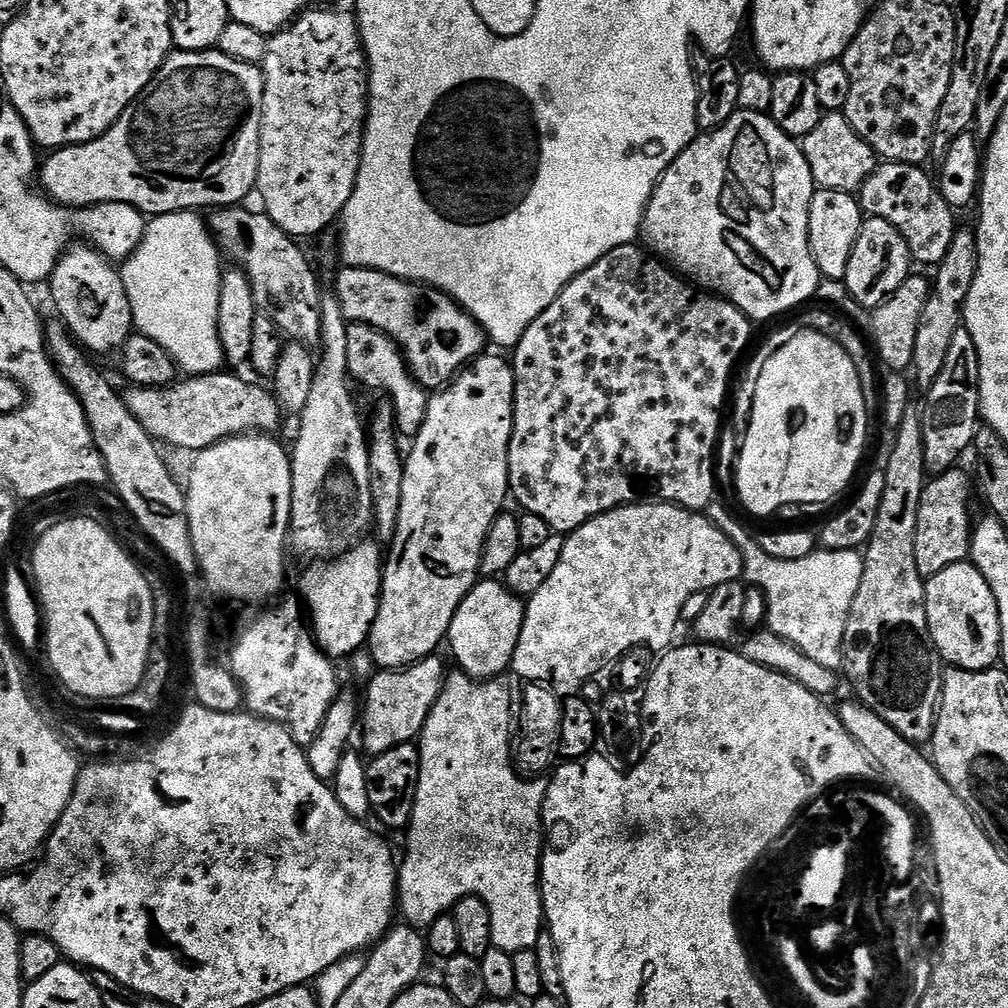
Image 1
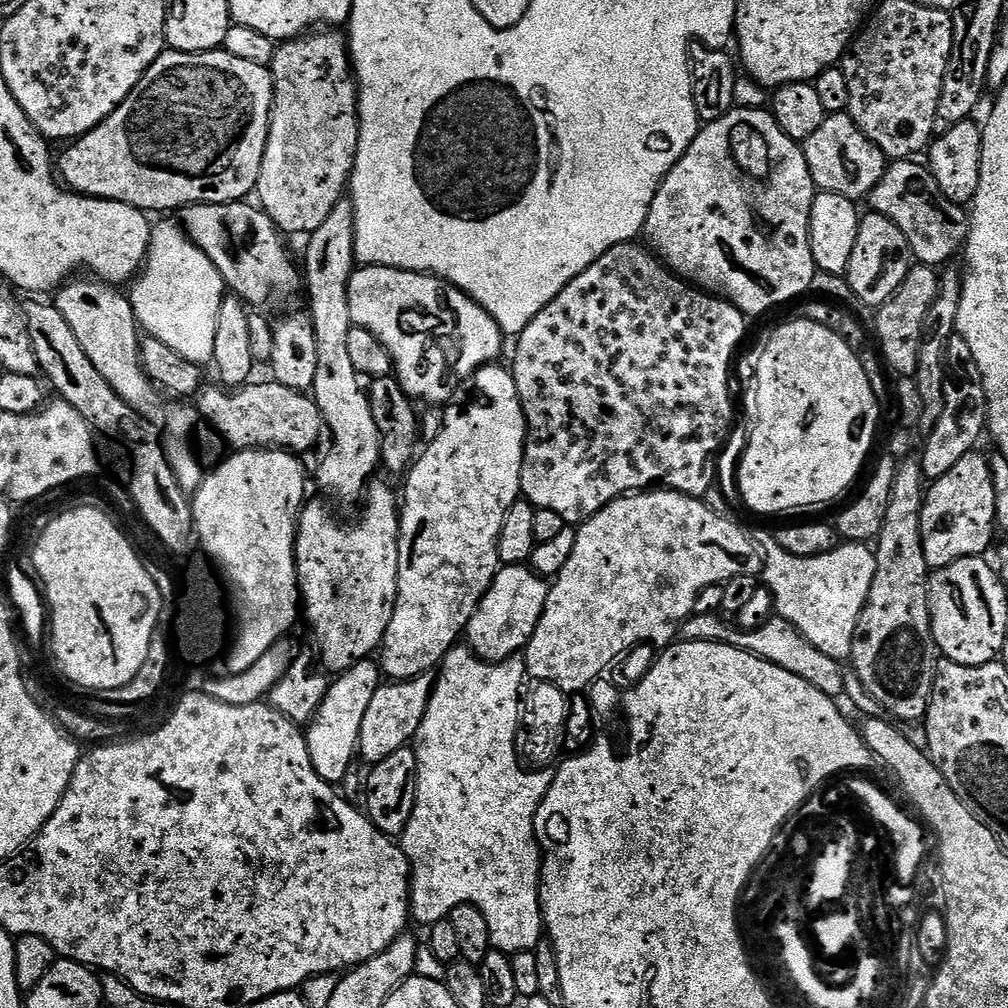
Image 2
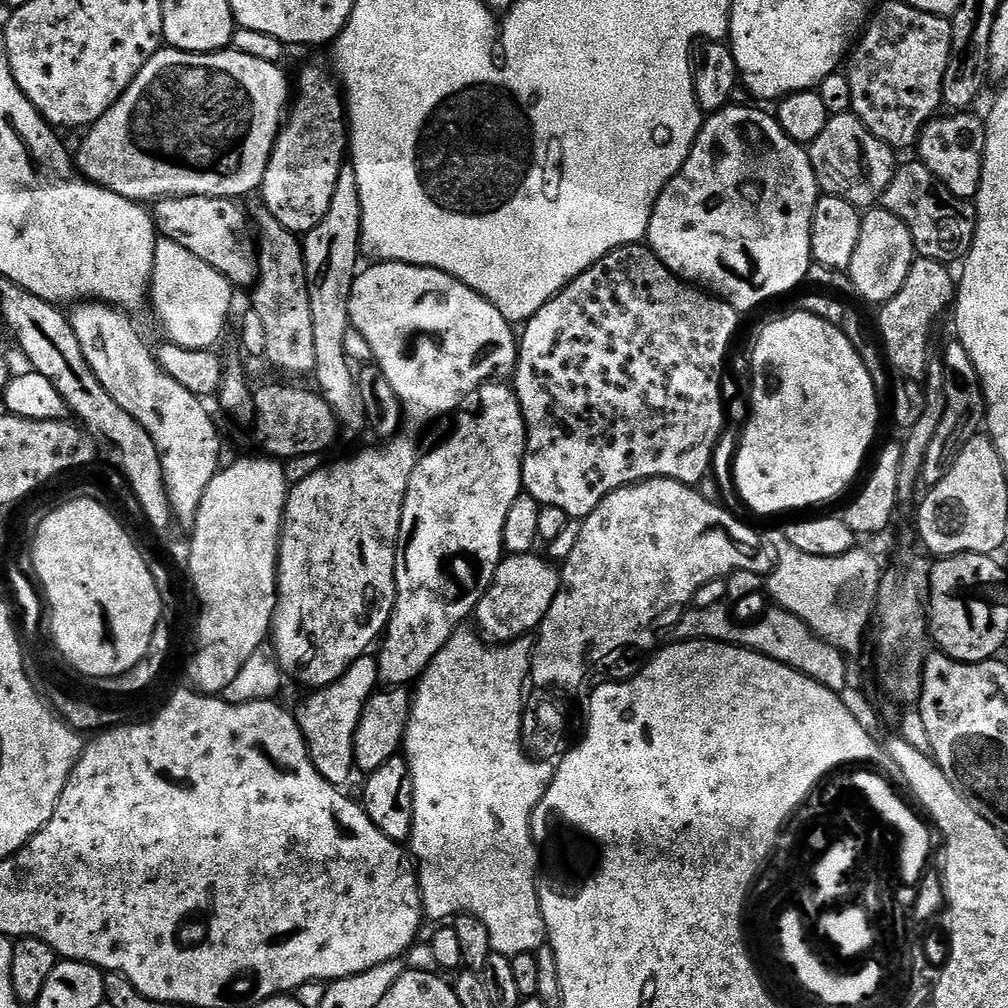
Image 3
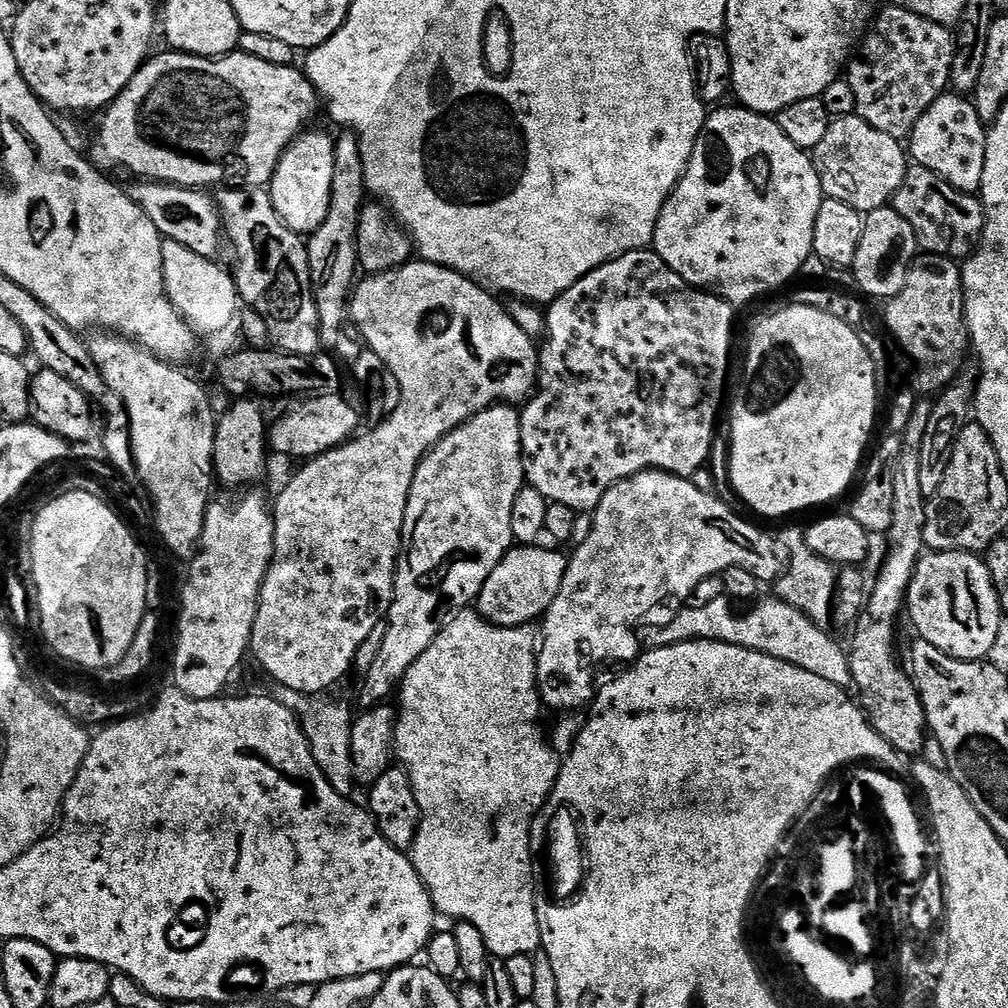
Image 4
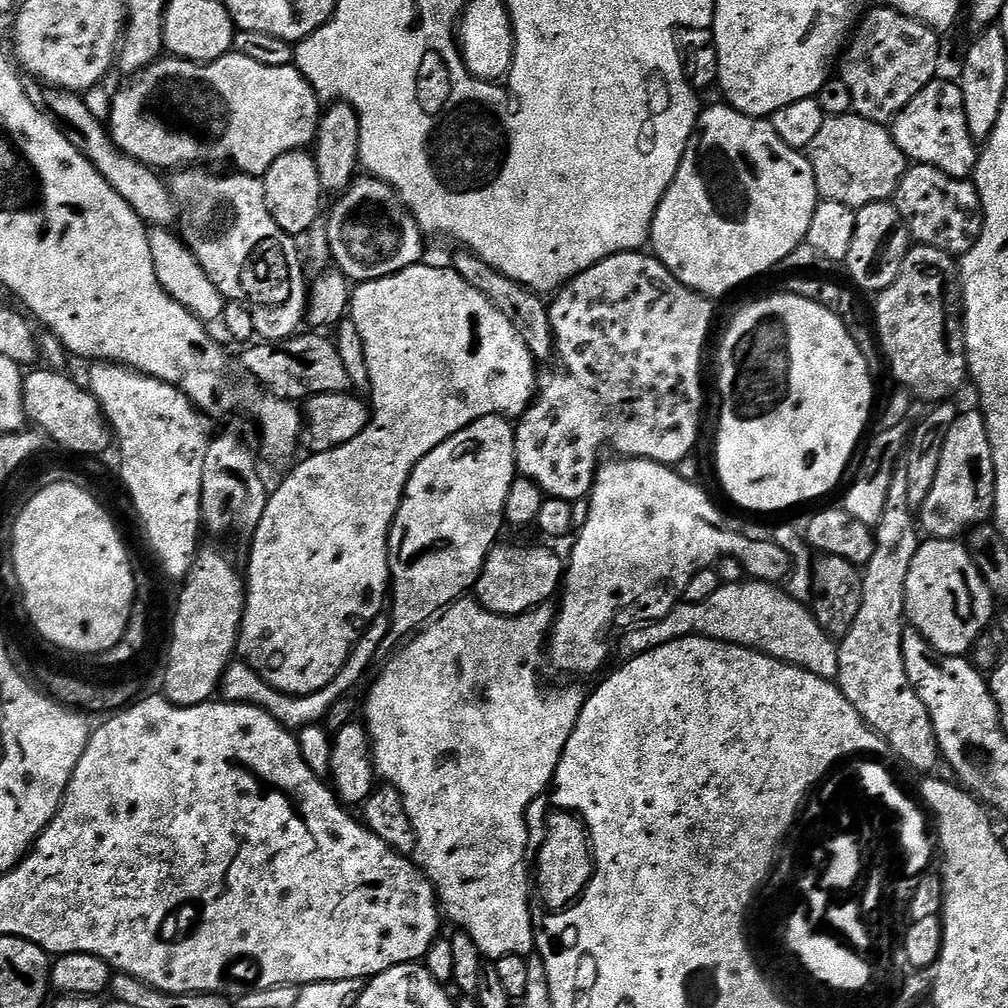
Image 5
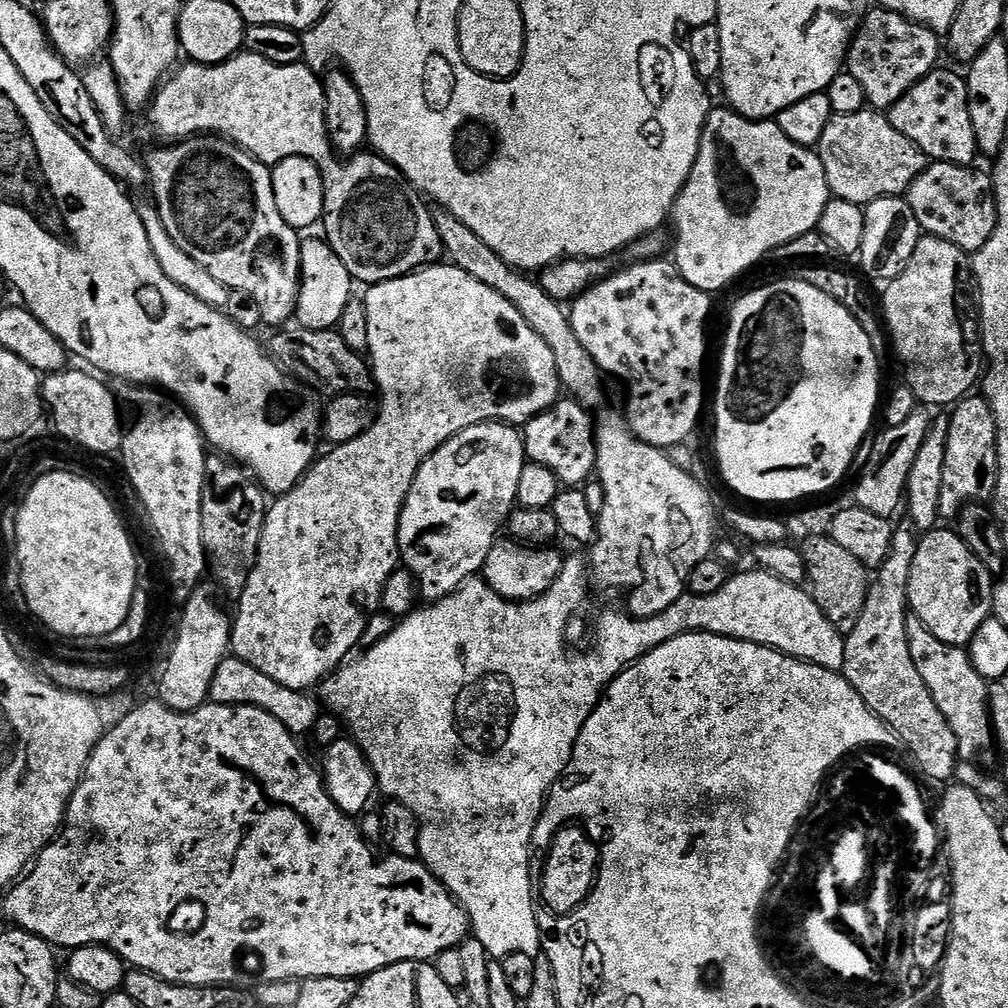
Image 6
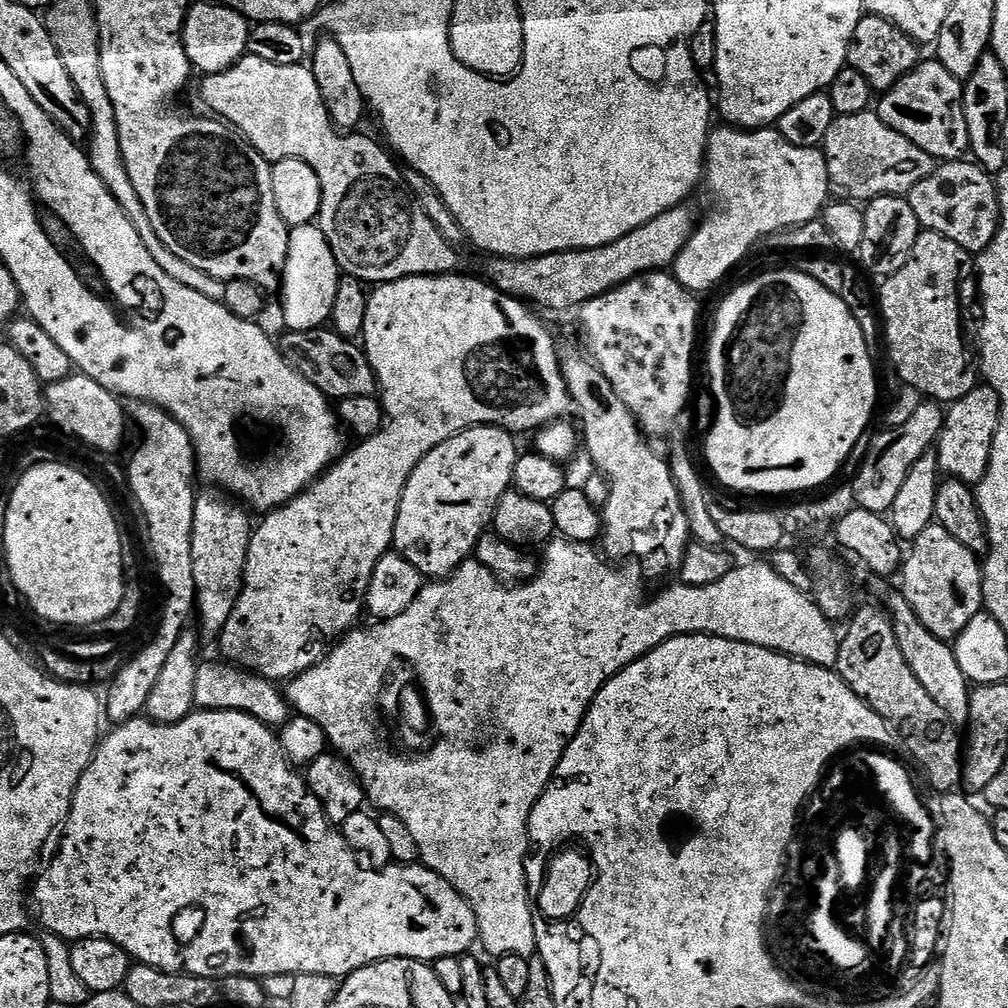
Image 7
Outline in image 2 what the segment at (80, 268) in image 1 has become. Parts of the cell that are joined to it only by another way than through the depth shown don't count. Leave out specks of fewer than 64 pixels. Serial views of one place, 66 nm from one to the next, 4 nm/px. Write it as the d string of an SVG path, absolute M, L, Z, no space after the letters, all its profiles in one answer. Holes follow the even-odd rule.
M72 278L67 281L55 293L54 303L56 309L62 314L62 318L66 318L66 322L70 322L70 330L74 330L74 335L78 337L78 342L82 345L82 350L86 350L86 358L90 358L90 362L94 362L94 367L98 369L98 374L102 374L102 378L106 378L106 382L110 382L110 386L127 402L141 417L157 416L158 419L164 420L165 436L162 436L162 443L168 458L168 465L172 467L173 474L176 475L176 481L180 483L185 493L195 493L200 481L204 478L205 469L200 468L200 460L196 457L196 452L192 449L192 444L188 441L188 435L196 428L196 420L198 424L198 416L195 411L192 412L187 408L187 403L172 402L176 404L164 405L165 397L162 395L161 389L153 384L150 377L144 373L144 367L140 364L140 341L142 339L142 329L136 322L136 315L132 309L132 301L127 295L124 296L119 287L111 284L105 284L104 281L95 278L87 278L88 280L76 280L80 278Z

